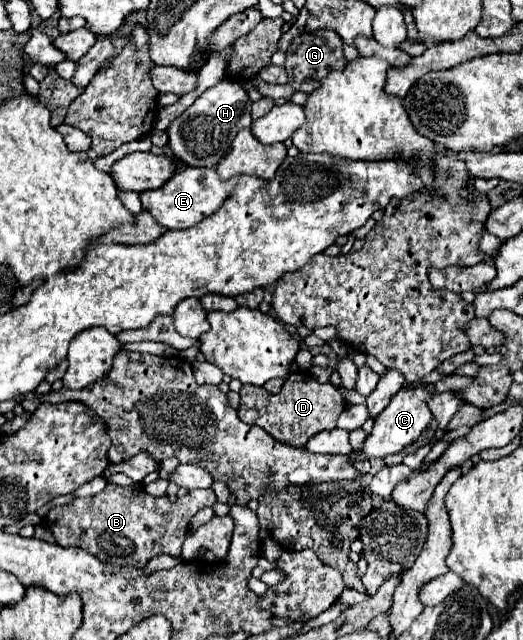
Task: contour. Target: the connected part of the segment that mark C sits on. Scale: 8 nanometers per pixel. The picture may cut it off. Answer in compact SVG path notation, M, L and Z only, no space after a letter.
M432 383L430 385L418 385L418 387L412 387L412 389L400 389L392 397L390 405L378 415L378 419L374 419L374 429L366 437L364 447L362 447L362 457L368 457L368 459L386 457L386 455L402 451L412 441L416 441L426 431L430 421L434 419L430 407L428 407L428 399L434 397L434 395L436 395L436 391L434 391Z

